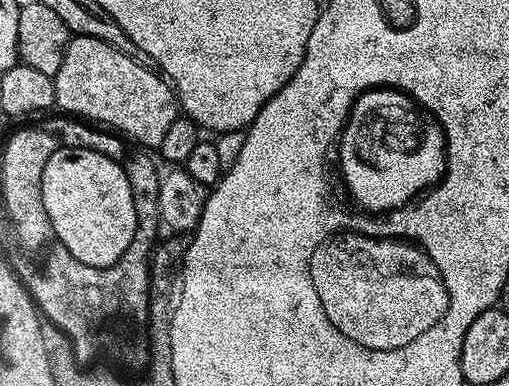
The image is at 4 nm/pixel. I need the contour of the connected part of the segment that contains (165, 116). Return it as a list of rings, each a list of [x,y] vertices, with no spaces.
[[[73,35],[54,79],[55,107],[61,108],[61,113],[107,126],[152,150],[159,149],[170,122],[178,115],[178,97],[159,71],[138,66],[134,58],[126,58],[122,50],[114,50],[112,44],[98,38]]]

